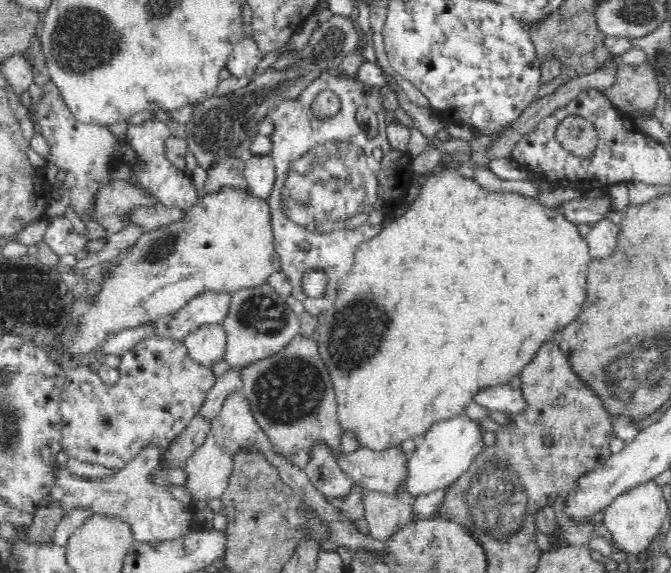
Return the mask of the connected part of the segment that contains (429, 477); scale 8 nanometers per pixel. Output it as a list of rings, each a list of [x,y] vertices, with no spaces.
[[[464,414],[434,422],[430,430],[417,439],[414,452],[406,454],[403,482],[394,488],[395,496],[412,502],[417,496],[452,485],[475,465],[476,456],[484,446],[481,425]]]

